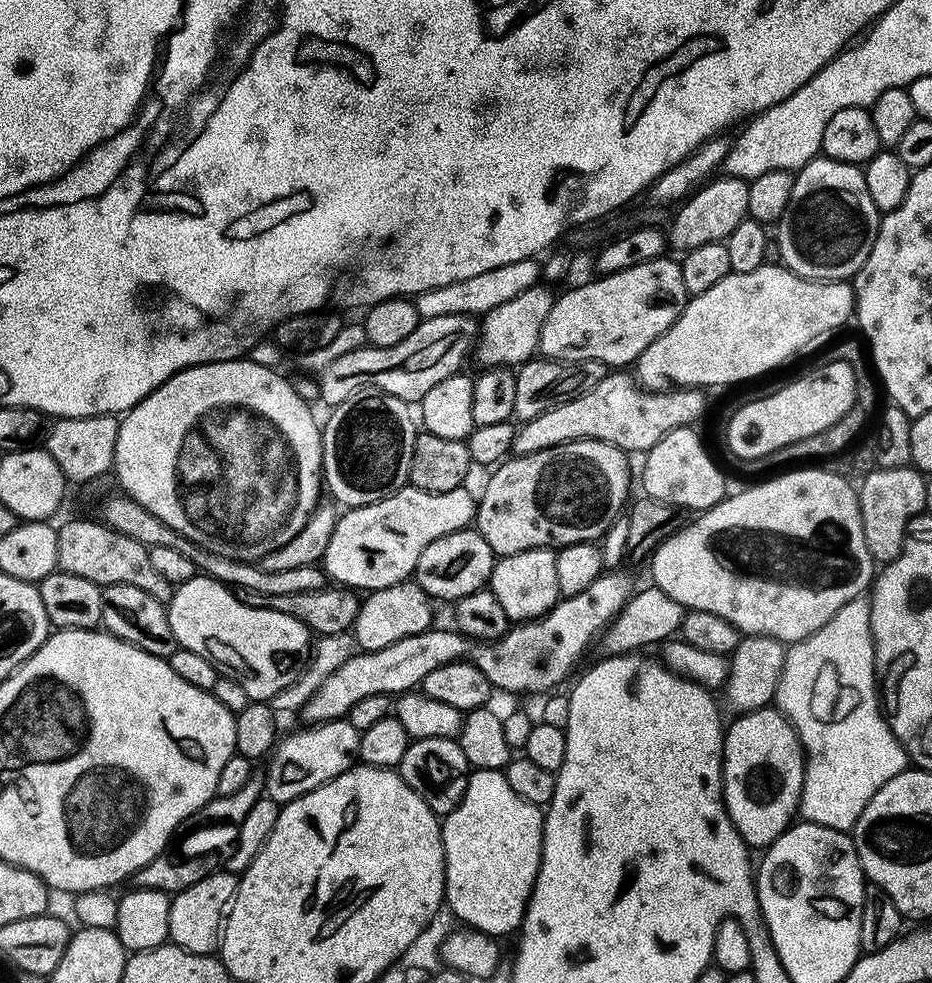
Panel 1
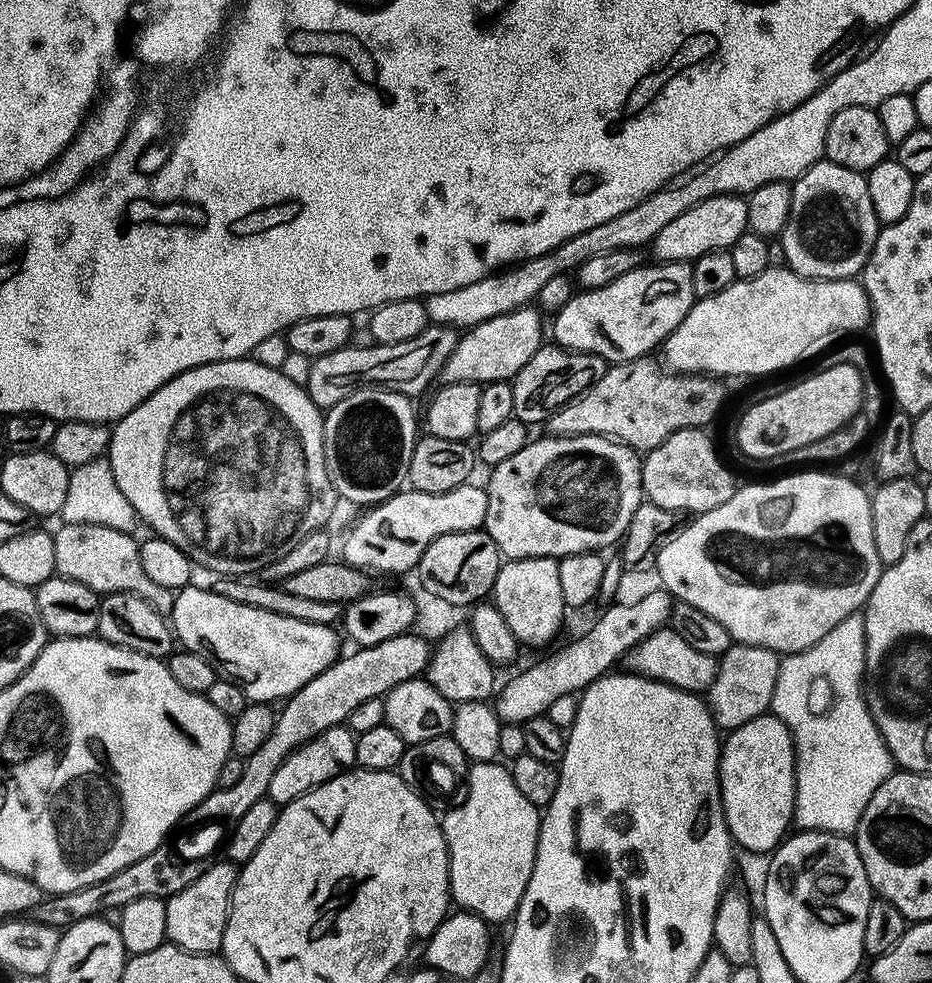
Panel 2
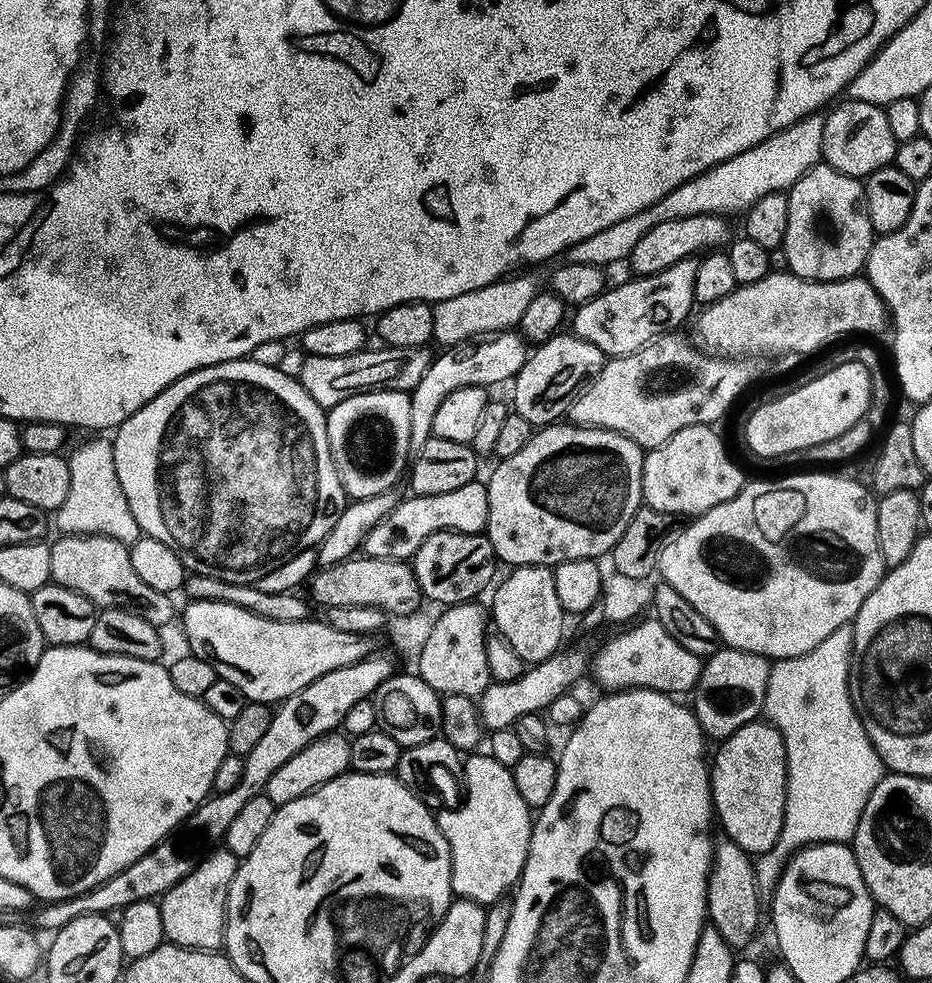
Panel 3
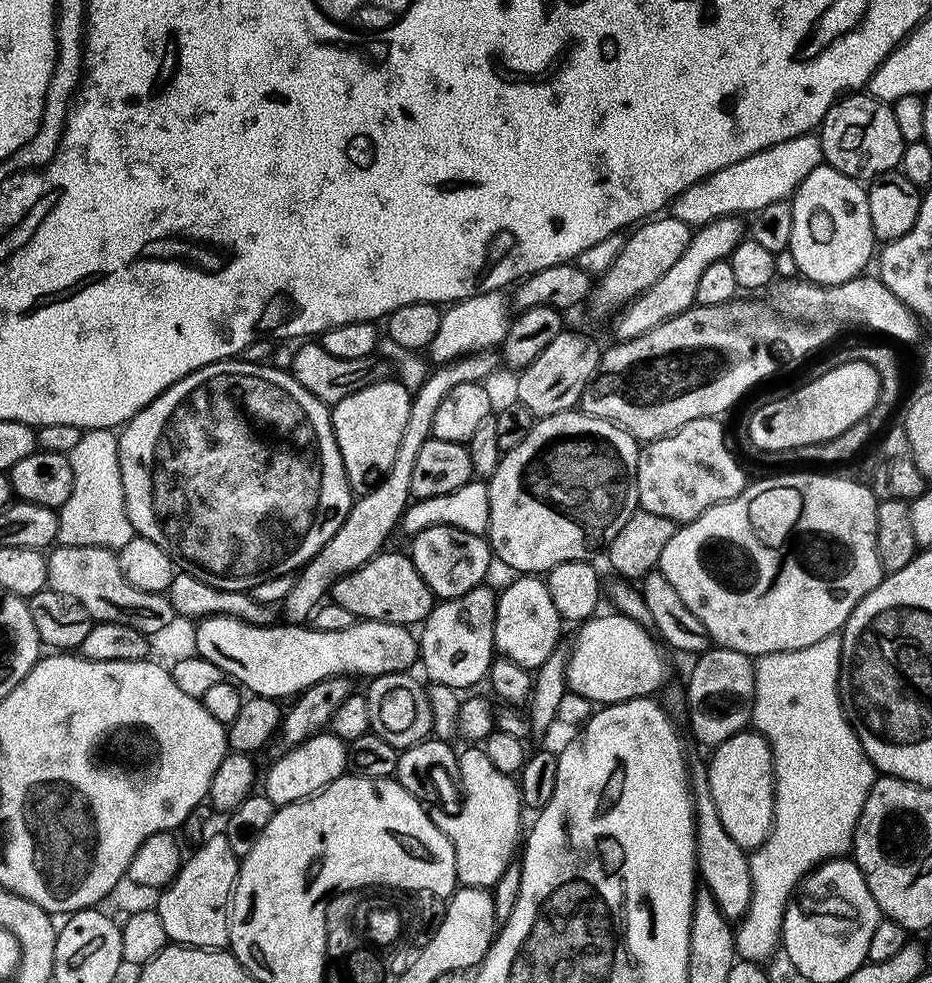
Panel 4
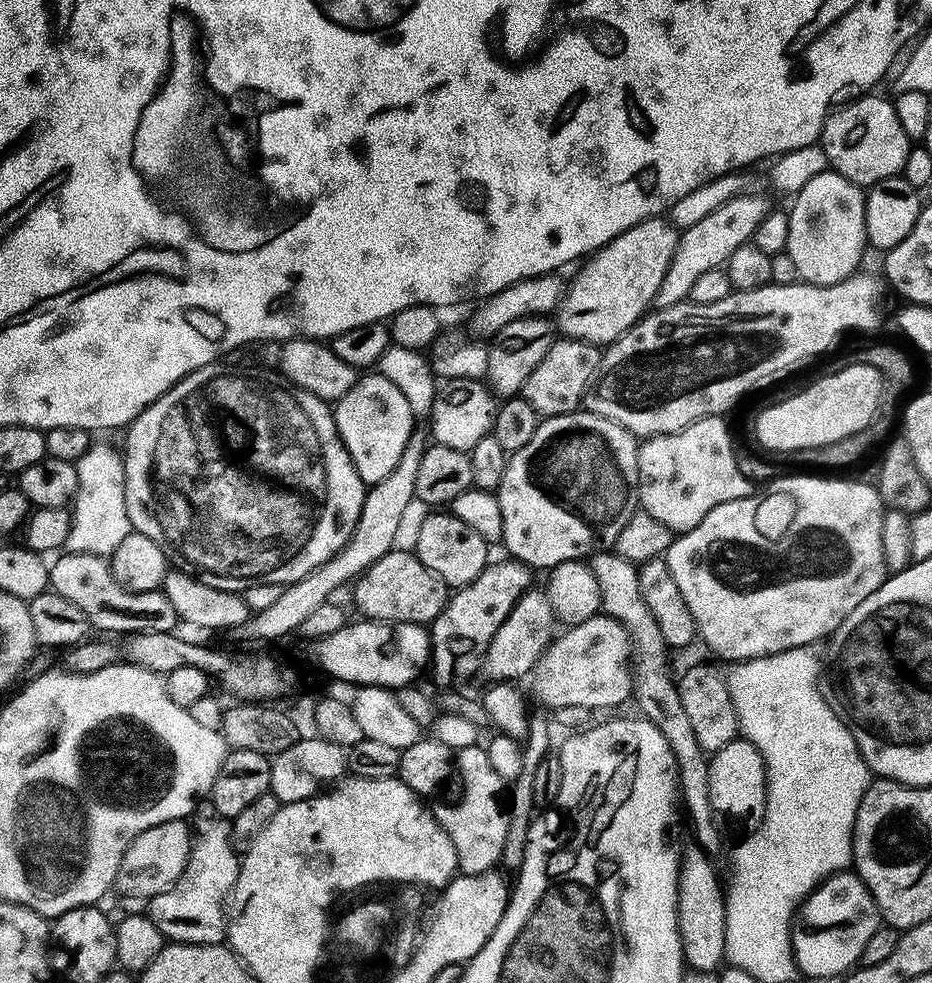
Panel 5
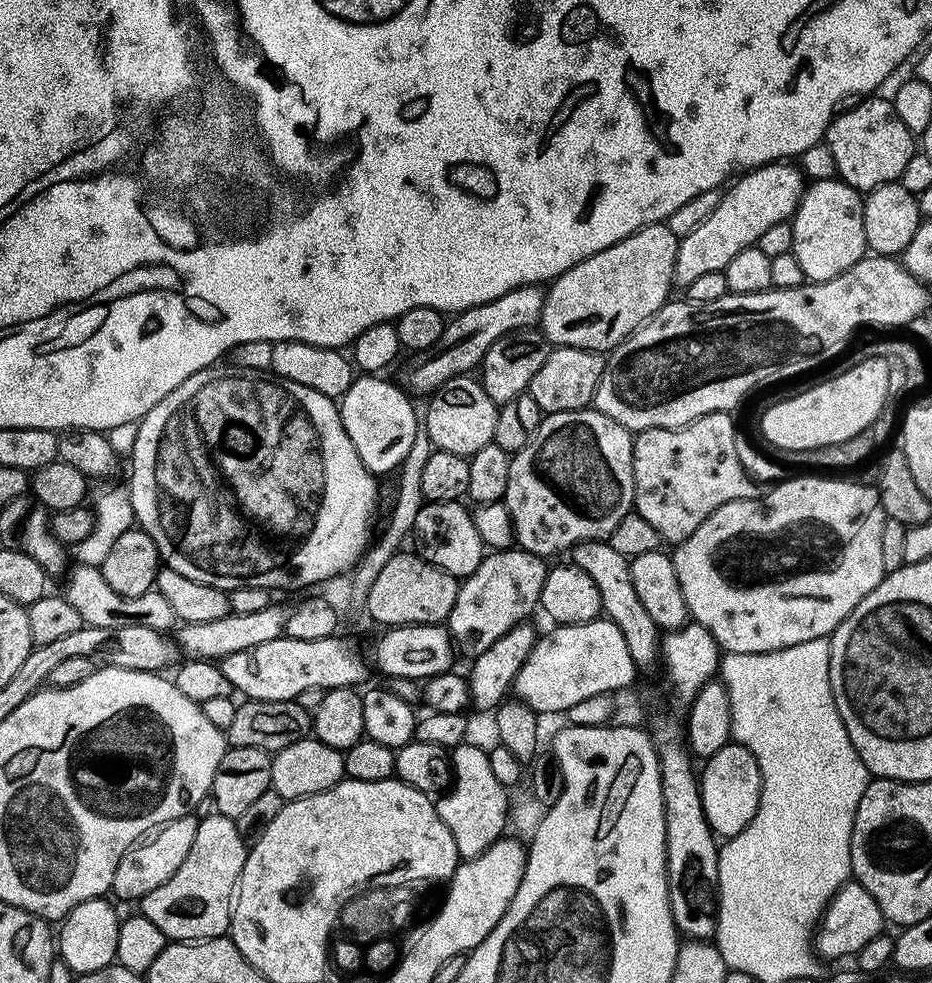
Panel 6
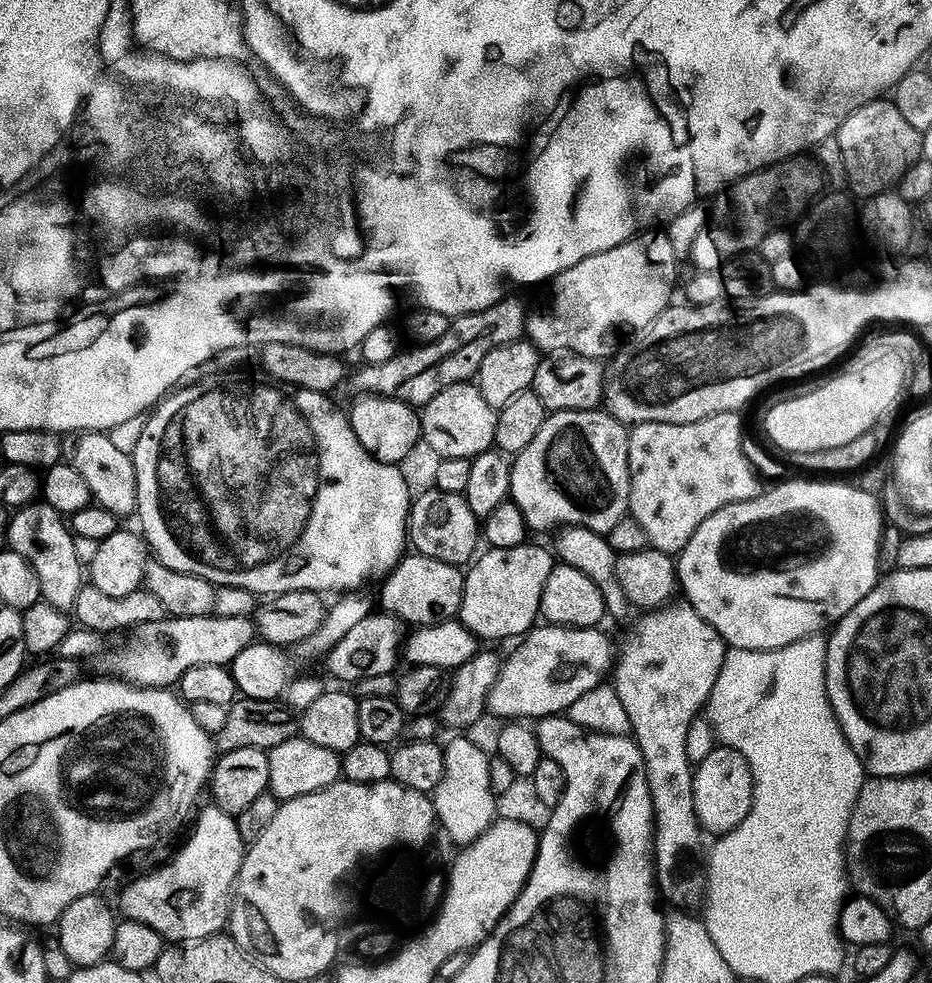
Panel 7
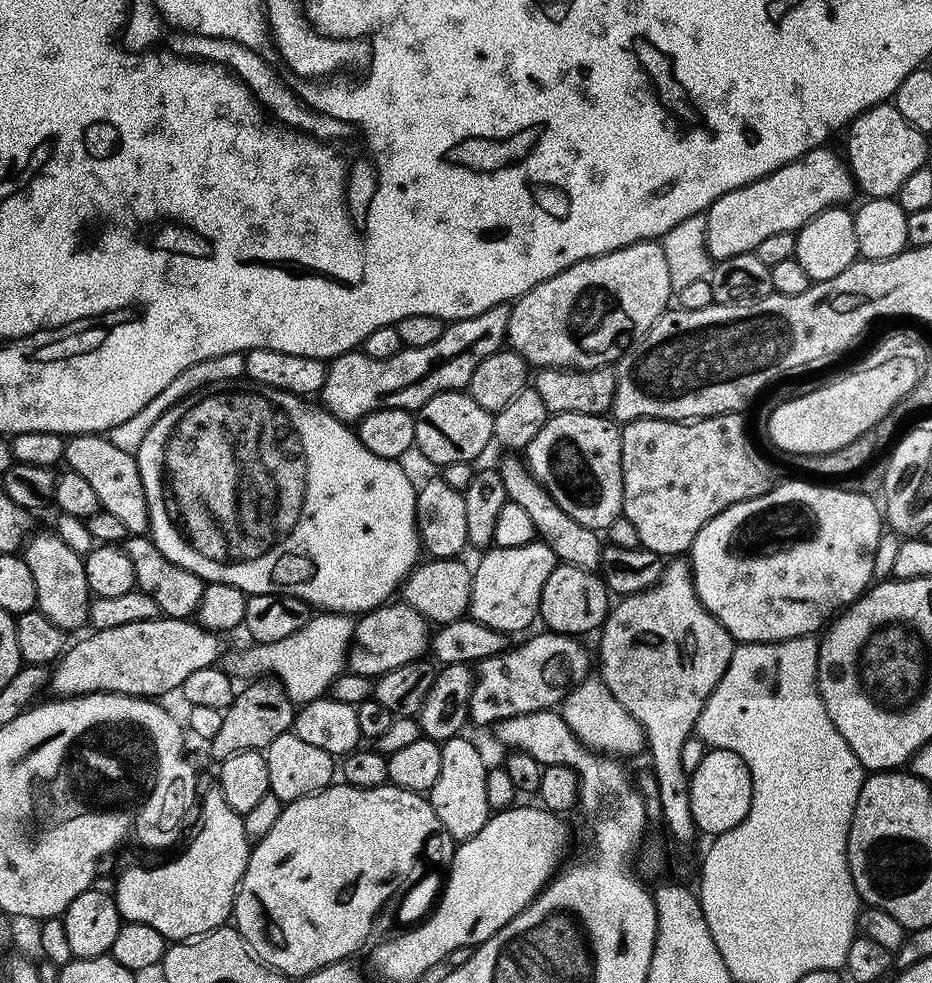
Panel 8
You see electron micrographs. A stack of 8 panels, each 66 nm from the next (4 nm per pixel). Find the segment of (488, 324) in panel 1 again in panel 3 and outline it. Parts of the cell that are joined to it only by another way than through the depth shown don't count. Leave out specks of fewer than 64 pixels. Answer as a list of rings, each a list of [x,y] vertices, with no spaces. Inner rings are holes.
[[[519,331],[494,332],[483,338],[462,344],[449,344],[440,353],[433,355],[430,366],[422,378],[408,393],[410,398],[410,446],[418,449],[429,440],[432,434],[434,414],[438,414],[438,406],[454,390],[462,390],[462,386],[478,386],[488,388],[492,384],[504,384],[515,380],[518,370],[526,362],[529,345]]]

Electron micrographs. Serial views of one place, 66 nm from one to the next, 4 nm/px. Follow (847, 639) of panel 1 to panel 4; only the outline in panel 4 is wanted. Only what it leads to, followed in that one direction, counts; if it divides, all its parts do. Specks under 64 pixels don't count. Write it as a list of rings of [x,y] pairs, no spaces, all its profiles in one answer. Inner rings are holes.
[[[839,635],[827,636],[826,638],[821,638],[819,642],[814,642],[814,646],[806,646],[802,650],[790,650],[789,652],[775,652],[774,654],[766,654],[765,656],[759,657],[755,661],[756,665],[756,677],[754,678],[754,702],[752,703],[752,718],[750,721],[751,727],[755,731],[759,732],[761,736],[766,738],[766,742],[770,746],[772,751],[772,769],[774,770],[774,778],[776,779],[776,797],[774,798],[774,822],[772,823],[772,829],[770,834],[766,838],[766,842],[762,842],[762,846],[758,846],[755,850],[749,855],[748,865],[750,866],[750,878],[752,879],[752,893],[750,894],[750,906],[748,907],[748,915],[741,916],[738,923],[735,925],[734,931],[736,933],[736,955],[741,960],[752,960],[757,962],[764,962],[764,959],[771,954],[772,951],[777,951],[778,945],[781,943],[782,937],[780,931],[782,930],[782,922],[784,921],[784,910],[785,906],[788,904],[788,901],[791,899],[793,892],[796,889],[796,885],[812,871],[813,868],[818,864],[823,864],[825,860],[835,860],[837,858],[844,858],[851,853],[852,850],[852,839],[856,833],[856,823],[858,818],[862,814],[862,806],[866,806],[866,798],[870,794],[872,789],[872,784],[878,778],[878,773],[876,767],[870,762],[870,758],[866,758],[866,754],[862,750],[862,746],[858,742],[856,737],[855,730],[852,729],[852,724],[848,720],[848,716],[844,713],[844,708],[840,704],[840,651],[842,650],[842,642],[840,641]]]

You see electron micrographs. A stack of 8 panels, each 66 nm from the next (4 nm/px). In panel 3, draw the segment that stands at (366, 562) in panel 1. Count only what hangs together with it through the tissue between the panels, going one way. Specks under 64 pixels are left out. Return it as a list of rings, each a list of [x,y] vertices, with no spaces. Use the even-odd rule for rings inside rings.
[[[479,479],[470,481],[466,486],[458,486],[458,490],[450,490],[450,494],[409,495],[407,499],[401,499],[396,508],[390,510],[390,514],[386,514],[386,518],[370,530],[362,545],[363,555],[408,562],[416,555],[418,546],[430,538],[430,534],[483,533],[488,527],[488,490]]]

